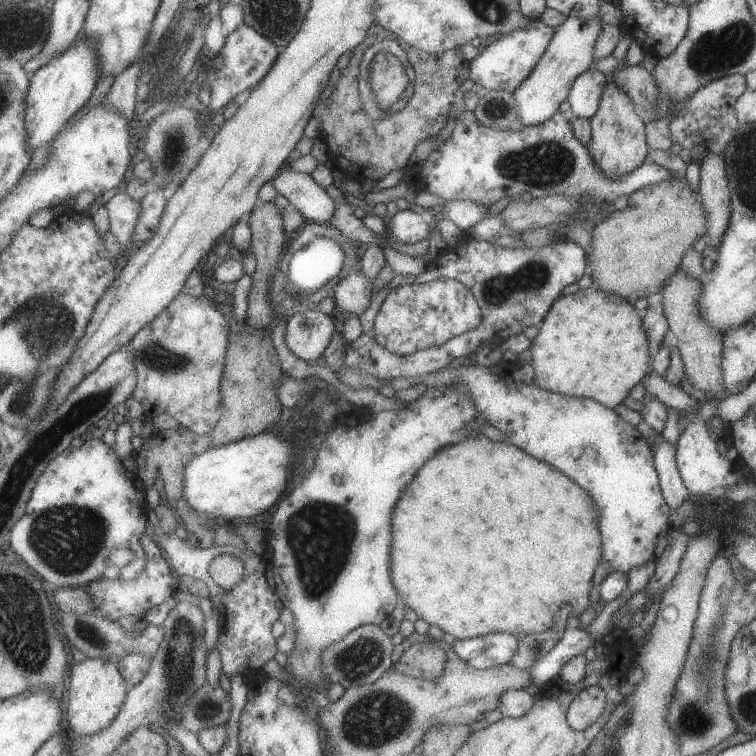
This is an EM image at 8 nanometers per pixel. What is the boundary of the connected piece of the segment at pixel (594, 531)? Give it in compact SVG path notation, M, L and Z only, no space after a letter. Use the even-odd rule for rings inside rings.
M482 435L468 438L464 442L446 446L432 458L414 482L404 492L400 506L396 506L394 514L394 544L392 544L392 578L402 596L402 603L413 609L420 619L431 625L438 625L457 639L471 639L492 633L508 633L514 636L526 636L552 630L555 623L568 611L577 615L584 614L591 605L589 595L593 585L593 577L603 558L603 536L598 524L598 506L596 502L566 474L552 468L548 462L532 456L524 448L507 441L491 440Z

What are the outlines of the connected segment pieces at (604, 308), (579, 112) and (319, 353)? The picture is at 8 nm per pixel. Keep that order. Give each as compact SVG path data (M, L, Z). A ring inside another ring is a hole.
M593 284L586 290L558 297L552 303L552 310L540 328L539 335L533 340L530 349L533 355L532 363L538 374L536 382L540 384L540 388L572 397L589 398L615 409L619 404L623 404L634 387L642 383L650 370L650 342L642 318L632 302L616 294L600 291L600 286Z
M595 67L587 70L574 82L568 100L576 118L592 118L599 112L600 98L609 78Z
M310 310L287 322L288 347L301 359L318 367L336 336L336 322L332 315Z

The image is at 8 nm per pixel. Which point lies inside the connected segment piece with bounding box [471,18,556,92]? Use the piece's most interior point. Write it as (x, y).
(506, 64)

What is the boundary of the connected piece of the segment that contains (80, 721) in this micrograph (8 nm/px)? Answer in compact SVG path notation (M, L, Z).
M87 658L80 664L74 663L67 685L71 733L84 736L94 736L112 726L122 714L130 692L127 678L119 665L106 659Z

